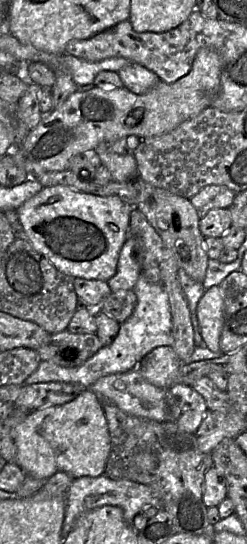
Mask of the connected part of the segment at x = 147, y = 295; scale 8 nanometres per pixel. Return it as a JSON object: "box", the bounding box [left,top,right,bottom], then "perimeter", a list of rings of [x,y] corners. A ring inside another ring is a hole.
{"box":[23,275,174,388],"perimeter":[[[143,275],[139,276],[132,290],[137,298],[135,308],[130,317],[120,324],[119,332],[111,344],[100,348],[78,367],[66,368],[50,361],[43,361],[23,385],[64,382],[87,388],[103,376],[137,370],[141,359],[156,347],[172,346],[174,340],[172,316],[167,292],[160,285],[148,281]]]}

